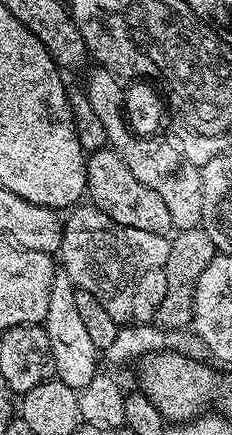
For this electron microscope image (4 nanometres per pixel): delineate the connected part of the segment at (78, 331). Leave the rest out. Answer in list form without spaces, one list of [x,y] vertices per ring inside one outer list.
[[[62,272],[56,273],[53,288],[49,292],[49,312],[41,325],[49,336],[49,348],[55,361],[54,377],[60,382],[69,384],[69,388],[81,391],[85,388],[85,384],[89,384],[89,380],[93,380],[95,374],[100,373],[101,351],[93,348],[93,340],[77,312],[76,289],[70,276]]]

